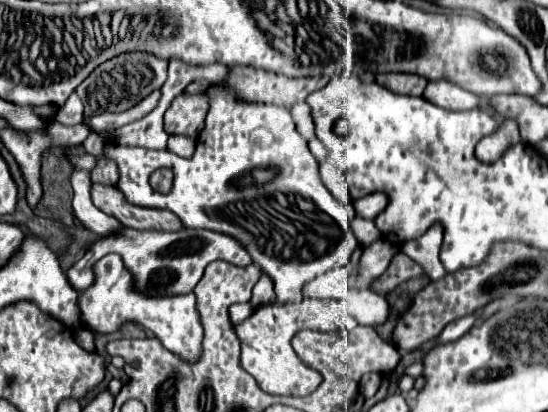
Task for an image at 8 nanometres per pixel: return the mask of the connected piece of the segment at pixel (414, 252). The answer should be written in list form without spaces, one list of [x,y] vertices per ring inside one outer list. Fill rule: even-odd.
[[[432,225],[420,239],[402,243],[400,251],[406,253],[410,259],[418,261],[430,279],[438,281],[446,275],[446,269],[440,261],[440,245],[442,245],[442,227]]]

